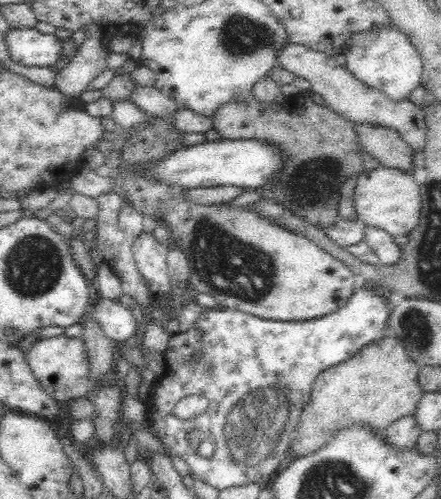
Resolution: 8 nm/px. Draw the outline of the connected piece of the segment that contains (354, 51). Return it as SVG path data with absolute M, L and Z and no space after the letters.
M392 25L373 32L370 30L354 34L342 54L345 57L344 66L356 79L386 94L391 100L406 99L416 87L422 85L423 63L420 54L406 35Z

